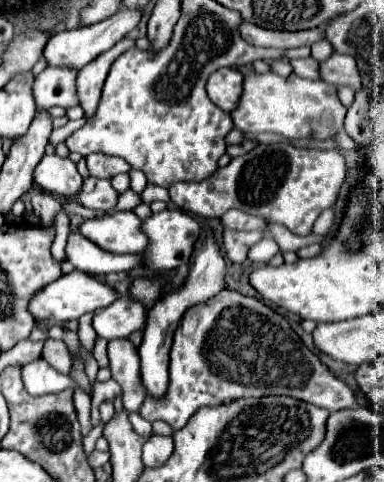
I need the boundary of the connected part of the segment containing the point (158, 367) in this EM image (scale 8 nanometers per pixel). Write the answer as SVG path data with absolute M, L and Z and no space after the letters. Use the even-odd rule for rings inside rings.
M205 228L199 236L199 240L195 242L193 254L191 254L191 270L189 270L189 278L187 282L173 290L171 294L167 294L163 300L159 300L147 318L147 328L143 334L143 342L139 346L139 358L141 358L141 376L143 376L143 384L147 388L147 392L159 400L159 396L163 398L169 386L169 372L167 372L167 364L169 364L169 350L171 350L171 340L173 340L173 332L183 316L183 312L189 306L201 304L203 300L215 296L215 292L219 292L225 282L225 260L221 256L219 244L215 240L215 232L211 228Z

